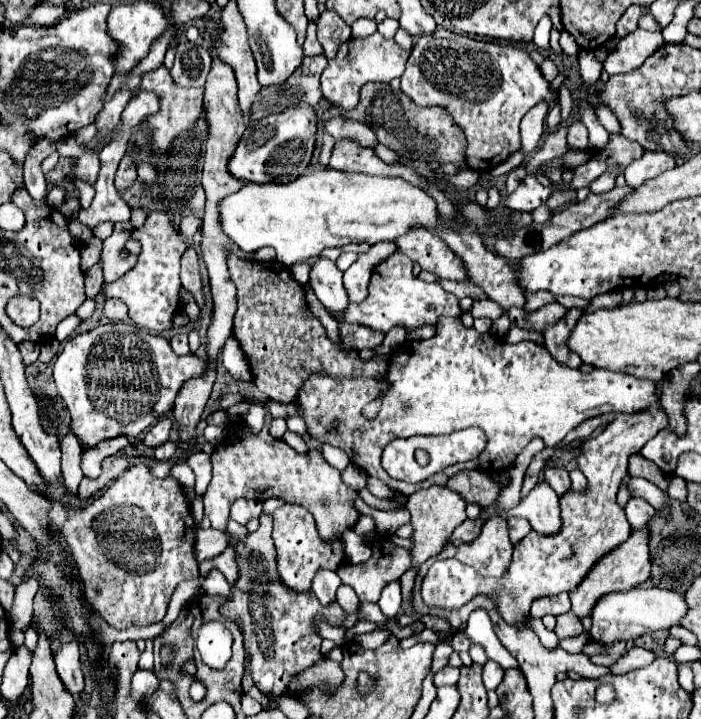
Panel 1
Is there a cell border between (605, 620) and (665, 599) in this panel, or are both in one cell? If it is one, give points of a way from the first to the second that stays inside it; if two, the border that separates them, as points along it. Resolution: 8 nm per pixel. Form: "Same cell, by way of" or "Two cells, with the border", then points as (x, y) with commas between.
Same cell, by way of (615, 616)

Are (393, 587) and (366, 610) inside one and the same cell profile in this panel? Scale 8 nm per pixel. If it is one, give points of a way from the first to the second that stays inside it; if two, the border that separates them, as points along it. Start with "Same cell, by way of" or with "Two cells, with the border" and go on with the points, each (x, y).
Two cells, with the border (378, 603), (378, 606), (380, 607), (380, 610), (384, 613), (384, 616), (386, 618), (389, 618), (390, 620)

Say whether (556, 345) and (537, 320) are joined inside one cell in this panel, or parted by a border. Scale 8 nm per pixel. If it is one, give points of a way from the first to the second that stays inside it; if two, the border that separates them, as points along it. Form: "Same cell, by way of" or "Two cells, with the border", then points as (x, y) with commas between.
Two cells, with the border (542, 333), (546, 326), (561, 320), (561, 317), (566, 315), (567, 310)

